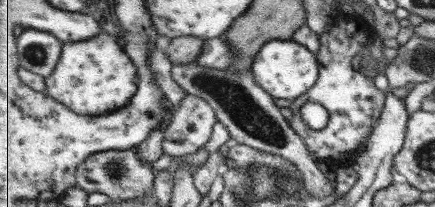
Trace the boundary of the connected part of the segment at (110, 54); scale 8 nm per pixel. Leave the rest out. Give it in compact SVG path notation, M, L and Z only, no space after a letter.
M102 32L93 40L64 43L60 61L51 76L46 77L46 92L64 106L79 115L102 116L127 107L140 88L140 74L133 59L123 45L119 45L113 36Z

